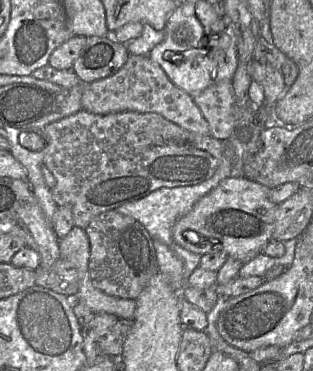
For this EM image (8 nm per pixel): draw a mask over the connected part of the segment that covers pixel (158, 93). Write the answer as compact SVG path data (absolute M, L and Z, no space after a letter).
M131 55L115 74L84 85L82 109L98 115L119 112L158 113L188 131L210 135L210 128L193 97L176 86L148 55Z

